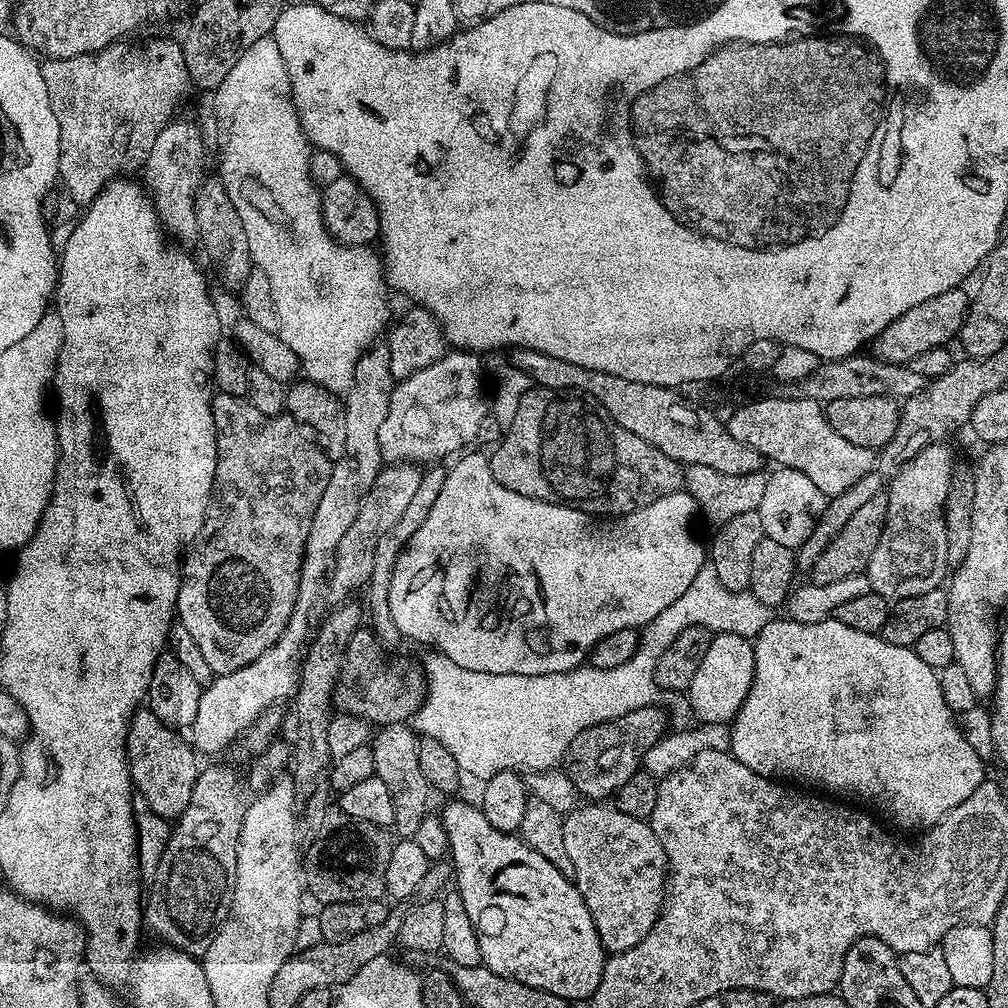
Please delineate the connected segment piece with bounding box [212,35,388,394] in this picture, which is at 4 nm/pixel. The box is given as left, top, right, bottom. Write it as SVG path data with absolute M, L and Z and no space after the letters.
M275 35L263 36L254 42L254 46L245 48L244 52L234 62L234 70L226 74L226 78L214 90L216 96L212 100L212 108L216 111L216 132L220 135L220 172L219 180L226 186L226 194L230 194L230 202L234 202L234 210L238 210L238 218L242 218L242 230L246 230L246 242L252 255L252 263L255 267L266 274L266 282L270 282L270 294L274 302L274 310L278 314L279 335L290 350L300 359L300 367L303 375L309 380L313 380L318 386L322 386L327 392L337 394L347 393L352 386L352 379L356 373L356 364L360 360L361 352L367 352L370 345L377 339L380 331L385 331L384 323L388 320L388 300L384 297L386 293L386 277L384 266L379 255L376 256L371 251L371 247L359 244L350 246L340 244L326 230L322 210L320 209L321 189L313 184L308 177L308 167L312 161L312 152L307 136L304 135L300 125L300 116L296 113L296 104L292 100L292 87L286 66L282 62L282 54L278 50L278 42Z

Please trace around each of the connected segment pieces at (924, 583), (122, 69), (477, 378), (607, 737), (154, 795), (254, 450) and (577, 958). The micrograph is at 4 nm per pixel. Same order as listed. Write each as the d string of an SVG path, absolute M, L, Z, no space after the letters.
M944 442L927 444L909 464L902 466L902 470L898 475L893 476L887 485L886 526L882 530L882 538L878 538L878 546L874 546L874 554L868 563L866 575L869 589L877 592L879 596L885 596L890 602L902 598L914 598L914 594L926 594L926 590L941 587L949 579L944 503L952 485L954 467L952 468L952 452L946 445L947 443Z
M179 39L176 40L148 40L145 44L124 44L128 42L113 42L95 54L70 57L65 60L45 59L41 63L42 78L50 94L50 106L54 110L54 118L58 118L58 134L60 135L60 174L59 183L64 183L63 191L78 206L91 204L92 199L106 187L110 180L117 179L124 167L139 169L150 154L150 146L154 146L154 138L168 125L168 121L177 115L176 103L184 96L184 91L190 88L186 58Z
M448 350L438 362L393 387L386 422L378 430L380 455L385 461L428 466L440 462L443 456L455 457L475 441L482 418L490 414L490 396L484 393L484 364L480 360L475 352Z
M649 706L590 726L586 730L582 730L582 734L578 734L574 738L574 742L570 742L568 755L562 761L563 771L567 773L570 782L573 783L581 797L588 796L584 798L592 802L607 801L609 798L615 797L618 786L622 786L622 782L627 782L630 774L641 771L646 750L650 750L650 746L654 746L654 742L658 742L661 736L665 735L667 728L664 727L667 724L668 716L660 709L660 706Z
M146 706L128 721L128 773L132 775L135 791L145 800L146 808L164 820L175 821L190 806L194 782L202 768L196 765L198 753L179 731L162 723Z
M225 392L213 395L212 417L216 427L216 473L212 479L212 496L208 500L208 512L204 515L200 532L193 538L182 557L176 616L179 623L184 624L186 630L190 630L190 638L198 642L198 650L202 650L202 658L206 658L206 666L210 666L210 670L216 676L225 676L234 670L242 670L242 666L250 666L250 662L266 654L266 650L270 650L270 646L278 642L282 630L286 630L298 598L304 547L306 538L310 534L314 510L318 510L318 502L322 502L322 490L326 490L326 482L330 482L334 464L295 418L287 414L278 416L262 414L262 410L254 410L252 403L245 397L231 396Z
M452 800L445 806L444 812L442 811L442 819L444 829L448 831L448 850L451 863L454 865L454 888L460 893L462 902L466 906L466 914L470 914L470 922L474 922L474 930L478 934L478 946L482 950L483 967L489 968L490 971L502 978L510 978L514 982L522 982L531 988L558 994L558 998L569 1002L591 1000L594 990L598 990L598 982L602 982L606 953L598 938L594 918L590 914L582 894L576 889L575 883L569 877L563 876L550 862L546 862L546 858L542 858L542 854L538 854L538 850L530 850L530 846L526 846L526 842L521 840L519 835L494 830L494 826L490 826L490 822L486 822L486 814L481 812L475 803L467 804L464 800Z

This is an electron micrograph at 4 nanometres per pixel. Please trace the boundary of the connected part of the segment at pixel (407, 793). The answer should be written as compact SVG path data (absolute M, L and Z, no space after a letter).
M407 723L385 724L371 737L376 776L390 786L390 798L394 801L394 832L400 838L415 837L424 816L429 815L430 789L422 770L418 770L418 736Z

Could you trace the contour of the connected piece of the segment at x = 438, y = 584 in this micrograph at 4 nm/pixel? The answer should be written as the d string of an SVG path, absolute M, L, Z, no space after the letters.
M465 451L455 461L457 464L452 469L447 469L438 502L430 506L426 522L418 526L418 534L410 538L394 566L394 574L390 578L390 614L394 614L394 626L398 626L401 637L408 639L409 636L420 644L433 644L437 653L450 658L458 666L475 672L523 676L572 672L587 661L593 644L606 638L606 634L614 634L614 630L627 628L643 629L645 624L658 618L658 614L662 614L662 610L666 610L670 602L682 598L690 582L694 582L698 570L702 567L702 560L700 544L692 533L692 515L695 517L698 509L696 500L687 490L666 494L666 498L658 498L658 502L650 502L650 506L642 506L625 516L599 520L580 508L526 498L522 494L514 494L514 490L506 490L506 486L502 486L494 478L488 465L489 457L485 453L483 456L480 452L472 451Z

